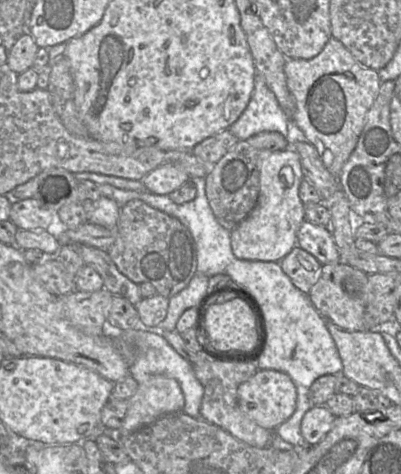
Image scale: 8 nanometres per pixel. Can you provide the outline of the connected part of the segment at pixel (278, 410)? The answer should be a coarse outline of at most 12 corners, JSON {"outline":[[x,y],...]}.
{"outline":[[258,370],[237,389],[240,409],[270,431],[296,409],[292,379]]}

